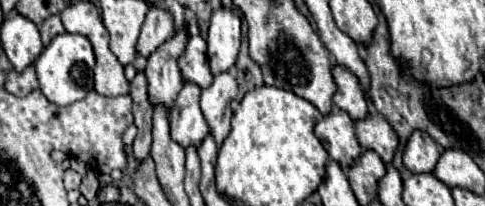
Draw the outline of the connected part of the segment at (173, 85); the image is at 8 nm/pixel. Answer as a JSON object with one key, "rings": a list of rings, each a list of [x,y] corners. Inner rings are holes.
{"rings":[[[187,25],[177,29],[177,33],[157,47],[157,51],[147,59],[145,75],[149,81],[149,99],[151,103],[163,103],[171,109],[173,101],[177,99],[177,93],[183,89],[183,77],[181,69],[177,65],[177,59],[185,51],[187,43]]]}

